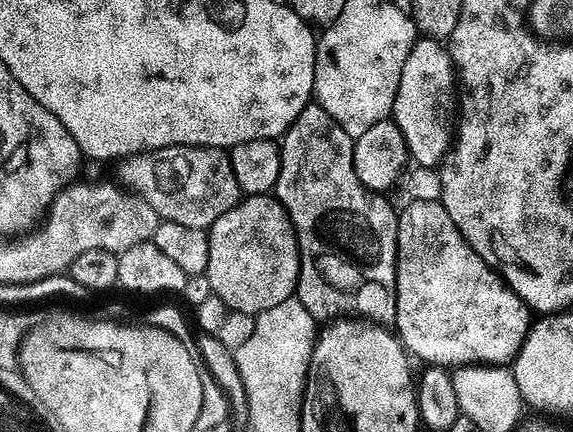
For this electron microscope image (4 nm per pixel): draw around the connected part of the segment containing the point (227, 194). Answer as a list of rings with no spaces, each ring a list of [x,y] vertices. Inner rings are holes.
[[[171,145],[165,149],[156,149],[153,153],[135,153],[133,157],[123,158],[119,165],[119,180],[131,192],[137,193],[142,200],[150,203],[150,207],[154,207],[154,211],[163,220],[182,223],[185,227],[209,230],[218,215],[226,215],[226,211],[230,211],[230,207],[234,207],[242,199],[238,179],[234,179],[234,167],[230,163],[228,153],[222,149],[201,145]]]

